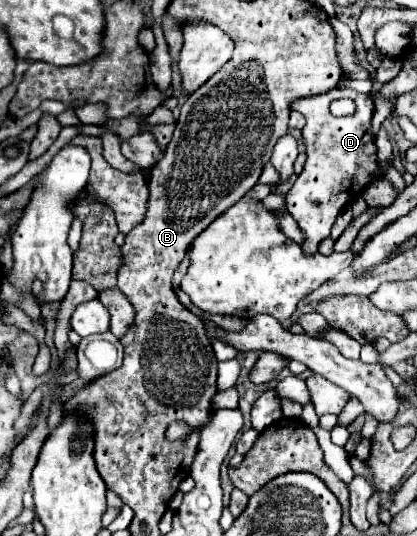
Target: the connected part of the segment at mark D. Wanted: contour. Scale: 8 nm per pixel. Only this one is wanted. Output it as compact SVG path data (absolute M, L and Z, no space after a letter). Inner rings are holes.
M335 88L323 96L313 96L313 98L303 98L301 102L293 102L291 108L301 112L307 120L303 128L307 162L287 194L287 210L293 214L293 218L297 220L299 228L305 234L303 250L307 254L313 254L317 252L319 242L329 236L335 218L353 200L353 190L357 196L369 186L369 182L373 182L383 172L377 164L377 146L371 132L373 98L369 94L359 94L355 90ZM339 98L355 100L355 114L335 118L329 112L329 104Z

